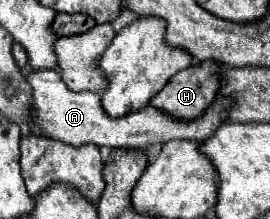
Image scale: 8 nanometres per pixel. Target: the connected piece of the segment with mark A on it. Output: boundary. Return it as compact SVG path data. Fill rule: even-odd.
M57 70L29 72L27 82L33 88L33 122L39 126L39 132L71 146L95 144L107 148L149 148L153 144L165 144L173 138L203 142L205 138L211 138L223 122L227 122L229 108L233 106L233 100L225 96L217 98L197 120L177 120L155 106L145 106L133 114L111 118L101 106L101 94L69 90Z

